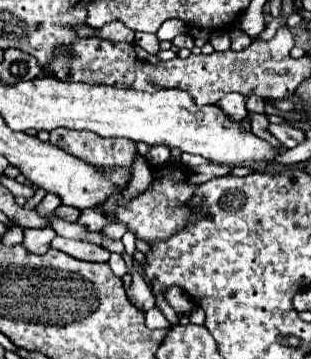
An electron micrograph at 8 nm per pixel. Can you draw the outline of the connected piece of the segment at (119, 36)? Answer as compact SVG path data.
M112 21L100 29L92 29L94 31L94 39L104 39L104 41L112 41L112 43L132 43L134 41L134 31L128 29L124 23L120 21Z

